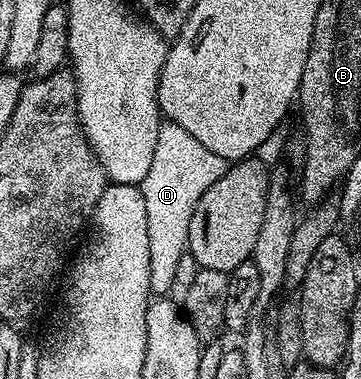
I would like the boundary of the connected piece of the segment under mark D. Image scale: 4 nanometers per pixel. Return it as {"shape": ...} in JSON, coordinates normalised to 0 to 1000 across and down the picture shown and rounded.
{"shape":[[[471,319],[443,322],[435,351],[435,385],[424,391],[424,425],[413,456],[402,456],[396,517],[402,520],[402,573],[413,615],[413,741],[429,773],[463,773],[471,757],[488,755],[490,699],[507,673],[521,670],[524,583],[546,530],[590,488],[623,467],[634,422],[601,414],[546,372],[546,361],[512,351],[501,330]]]}

